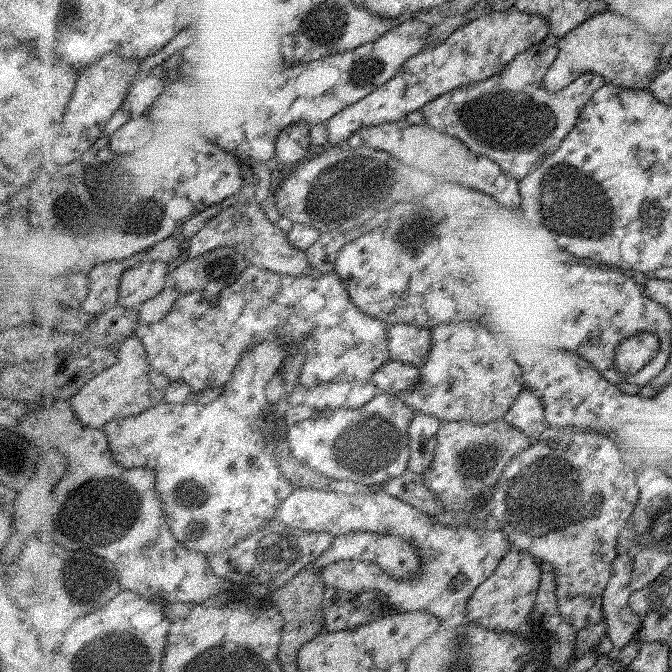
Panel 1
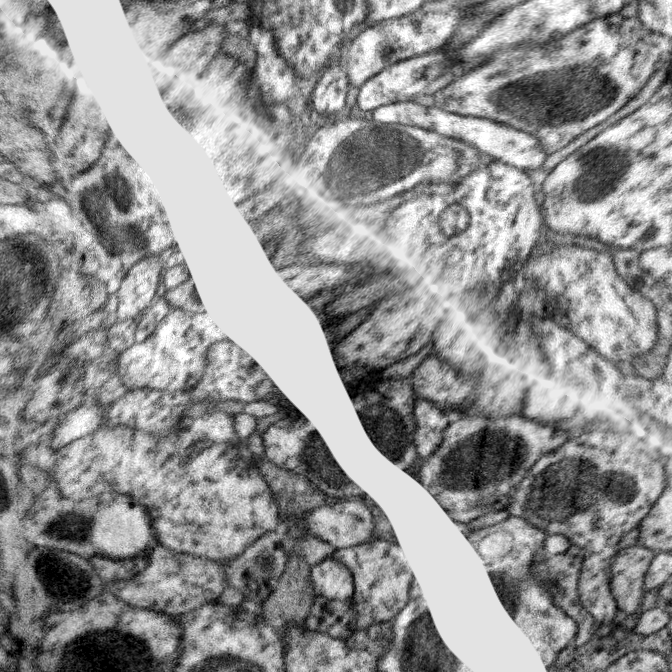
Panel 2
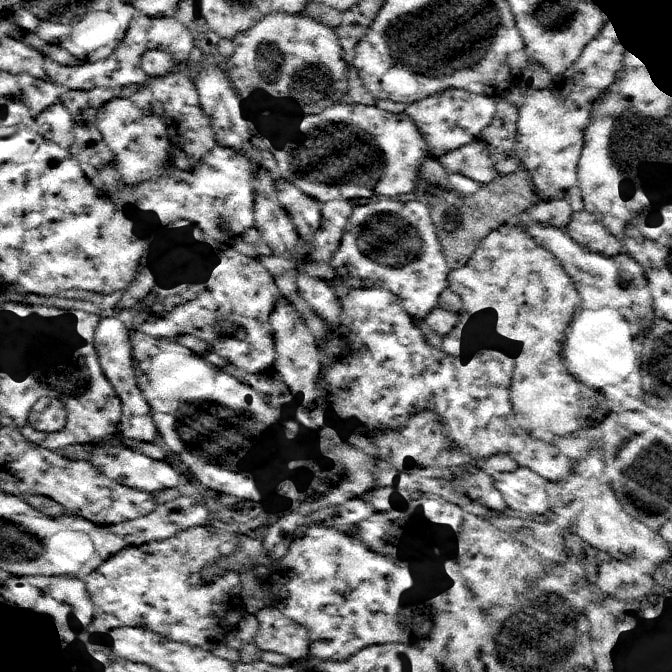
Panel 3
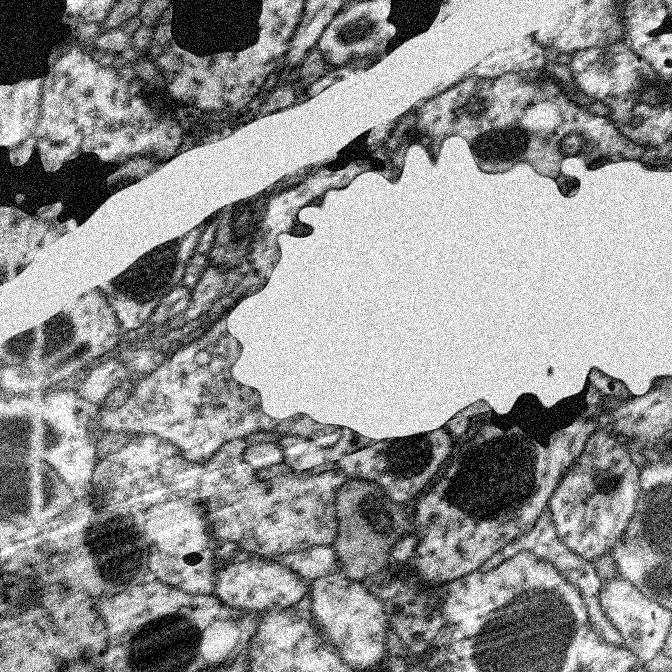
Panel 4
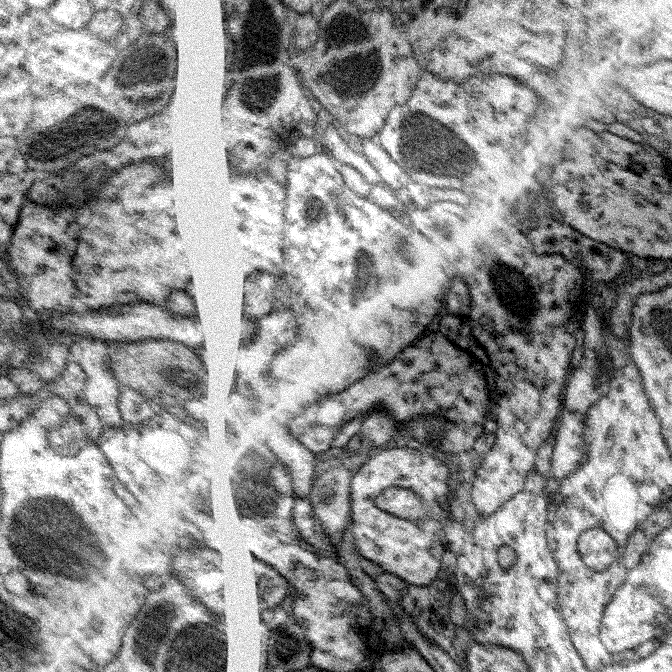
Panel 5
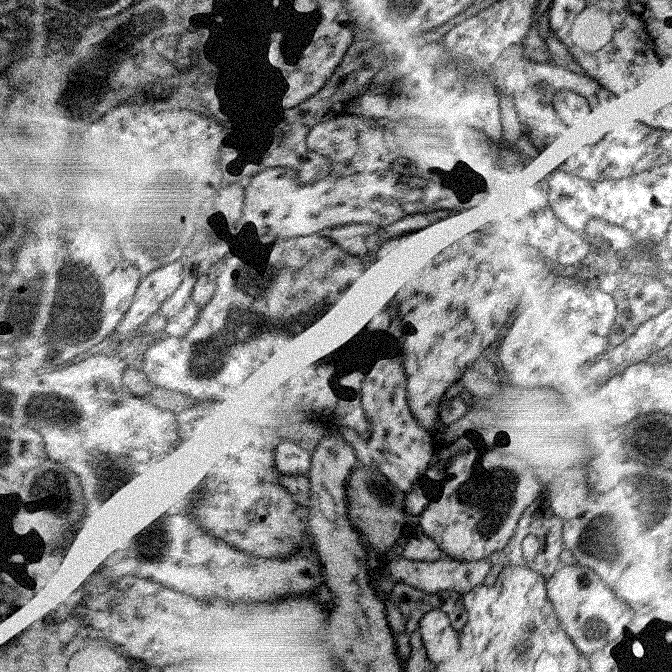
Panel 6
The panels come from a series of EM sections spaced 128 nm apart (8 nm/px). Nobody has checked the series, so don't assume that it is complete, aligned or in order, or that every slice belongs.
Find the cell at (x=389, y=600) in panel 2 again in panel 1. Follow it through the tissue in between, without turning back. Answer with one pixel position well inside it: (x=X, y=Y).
(x=392, y=553)

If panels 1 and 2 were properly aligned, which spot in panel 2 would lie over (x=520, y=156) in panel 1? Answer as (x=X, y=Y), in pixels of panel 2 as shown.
(x=559, y=131)

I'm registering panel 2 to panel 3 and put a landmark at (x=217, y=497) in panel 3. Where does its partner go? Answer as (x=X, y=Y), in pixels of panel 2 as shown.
(x=331, y=110)

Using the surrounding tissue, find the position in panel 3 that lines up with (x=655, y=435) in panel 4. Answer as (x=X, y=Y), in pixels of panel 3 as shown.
(x=202, y=56)

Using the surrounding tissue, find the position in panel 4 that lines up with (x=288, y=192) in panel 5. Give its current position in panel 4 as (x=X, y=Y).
(x=170, y=430)

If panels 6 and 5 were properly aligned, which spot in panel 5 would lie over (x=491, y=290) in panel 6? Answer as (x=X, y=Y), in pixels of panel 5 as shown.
(x=440, y=434)

